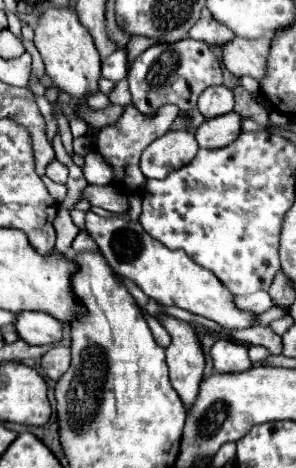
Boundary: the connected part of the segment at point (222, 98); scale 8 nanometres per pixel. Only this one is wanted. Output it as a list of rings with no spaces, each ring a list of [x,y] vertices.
[[[212,86],[206,88],[198,100],[198,110],[204,114],[204,118],[216,118],[220,114],[226,114],[234,108],[234,94],[226,86]]]

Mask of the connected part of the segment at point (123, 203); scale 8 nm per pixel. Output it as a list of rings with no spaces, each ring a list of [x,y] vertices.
[[[110,184],[108,186],[86,186],[82,190],[82,198],[86,198],[92,206],[100,206],[110,212],[126,212],[130,208],[126,194]]]

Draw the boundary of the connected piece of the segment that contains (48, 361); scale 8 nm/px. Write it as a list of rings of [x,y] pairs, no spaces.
[[[54,346],[42,356],[42,368],[54,382],[60,380],[60,376],[64,376],[68,364],[70,364],[70,348],[66,346]]]

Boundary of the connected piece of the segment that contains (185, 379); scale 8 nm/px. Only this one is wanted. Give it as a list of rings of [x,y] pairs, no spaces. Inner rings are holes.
[[[160,314],[158,316],[158,322],[168,330],[172,342],[170,346],[166,348],[166,362],[168,362],[168,368],[170,368],[170,382],[174,386],[174,390],[178,392],[186,412],[192,408],[192,404],[196,402],[196,396],[200,392],[200,384],[202,384],[202,378],[204,378],[204,368],[206,368],[206,356],[204,356],[204,348],[198,340],[198,334],[192,332],[192,326],[188,322],[182,322],[174,316],[168,316],[168,314]]]

